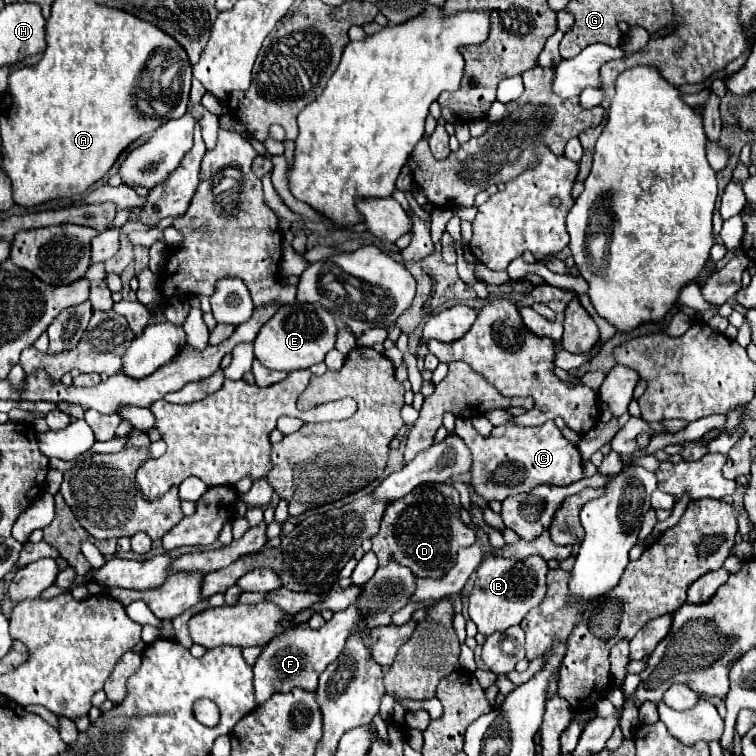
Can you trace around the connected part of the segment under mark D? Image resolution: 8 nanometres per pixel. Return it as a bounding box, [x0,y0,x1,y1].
[370,483,474,577]

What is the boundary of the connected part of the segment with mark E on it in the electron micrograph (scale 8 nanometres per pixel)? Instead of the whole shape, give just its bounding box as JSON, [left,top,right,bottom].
[254,303,338,371]

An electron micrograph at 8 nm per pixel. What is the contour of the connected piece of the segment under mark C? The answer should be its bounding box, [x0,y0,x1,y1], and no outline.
[456,419,582,501]

